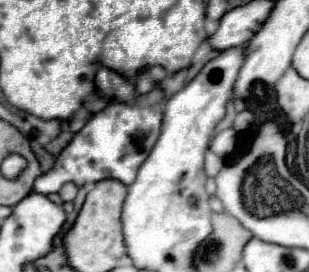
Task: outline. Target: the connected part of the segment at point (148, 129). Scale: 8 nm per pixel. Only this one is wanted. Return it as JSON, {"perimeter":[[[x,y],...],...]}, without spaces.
{"perimeter":[[[101,68],[97,72],[95,86],[101,94],[113,96],[113,102],[105,110],[97,112],[93,120],[89,120],[87,126],[79,134],[73,136],[71,144],[57,156],[53,170],[49,170],[47,174],[35,180],[33,192],[49,196],[53,192],[59,192],[59,188],[65,182],[83,186],[87,182],[99,182],[105,178],[115,178],[123,184],[131,184],[137,176],[139,166],[145,162],[145,158],[153,150],[159,138],[161,118],[163,118],[161,88],[155,86],[149,94],[139,96],[131,80],[125,80],[117,72],[111,72],[107,68]]]}

